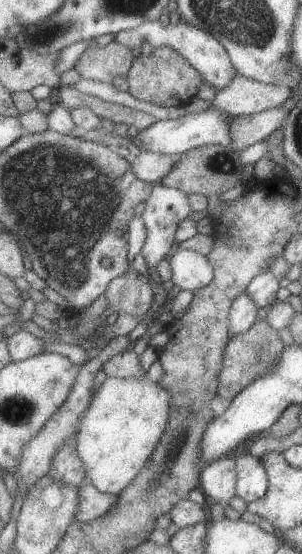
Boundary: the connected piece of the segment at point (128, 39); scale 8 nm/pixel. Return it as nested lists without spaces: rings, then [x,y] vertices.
[[[182,19],[179,20],[177,25],[170,23],[169,25],[161,25],[158,20],[142,22],[137,28],[119,31],[114,35],[114,42],[118,42],[127,48],[139,48],[143,42],[148,42],[153,47],[169,47],[178,55],[181,55],[181,58],[184,58],[186,63],[189,63],[189,66],[198,72],[203,83],[215,89],[226,87],[237,74],[231,66],[227,52],[217,42],[217,39],[214,39],[208,32],[196,29]]]

